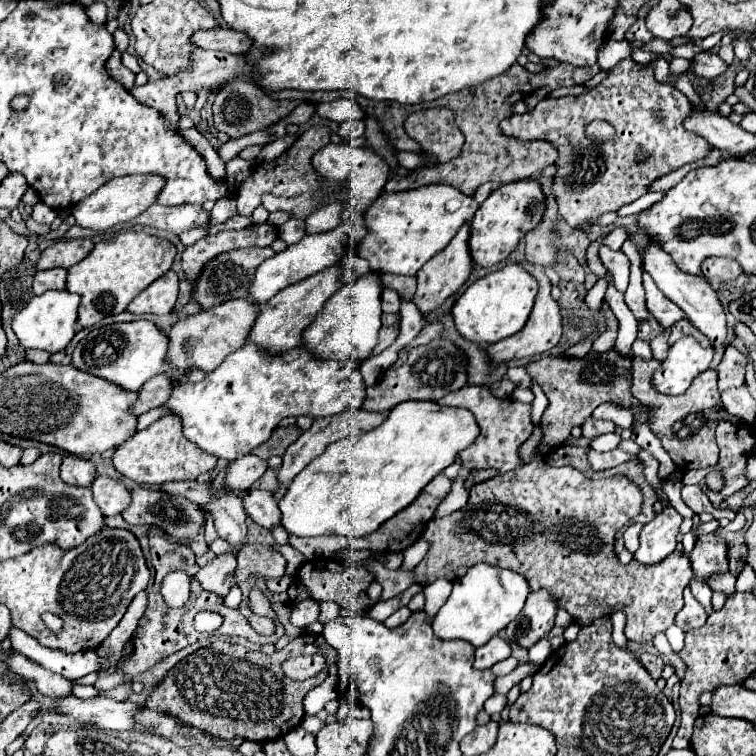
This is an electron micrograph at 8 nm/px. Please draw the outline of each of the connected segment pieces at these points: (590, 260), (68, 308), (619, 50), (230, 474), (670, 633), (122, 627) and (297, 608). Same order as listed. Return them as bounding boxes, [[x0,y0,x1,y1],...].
[[587,238,607,278],[13,290,79,352],[597,39,632,70],[223,454,267,492],[665,626,685,652],[103,592,147,668],[291,600,319,628]]

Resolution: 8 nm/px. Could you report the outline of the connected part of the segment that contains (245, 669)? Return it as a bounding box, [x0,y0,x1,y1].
[145,632,337,742]

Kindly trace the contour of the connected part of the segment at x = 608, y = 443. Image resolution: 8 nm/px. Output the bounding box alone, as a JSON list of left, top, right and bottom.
[591,434,621,452]

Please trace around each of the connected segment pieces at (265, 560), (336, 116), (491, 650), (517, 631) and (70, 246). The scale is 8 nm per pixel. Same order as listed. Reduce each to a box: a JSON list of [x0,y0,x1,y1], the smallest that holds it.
[[235,544,285,582],[315,98,363,122],[473,636,511,670],[505,590,557,648],[37,238,93,270]]

